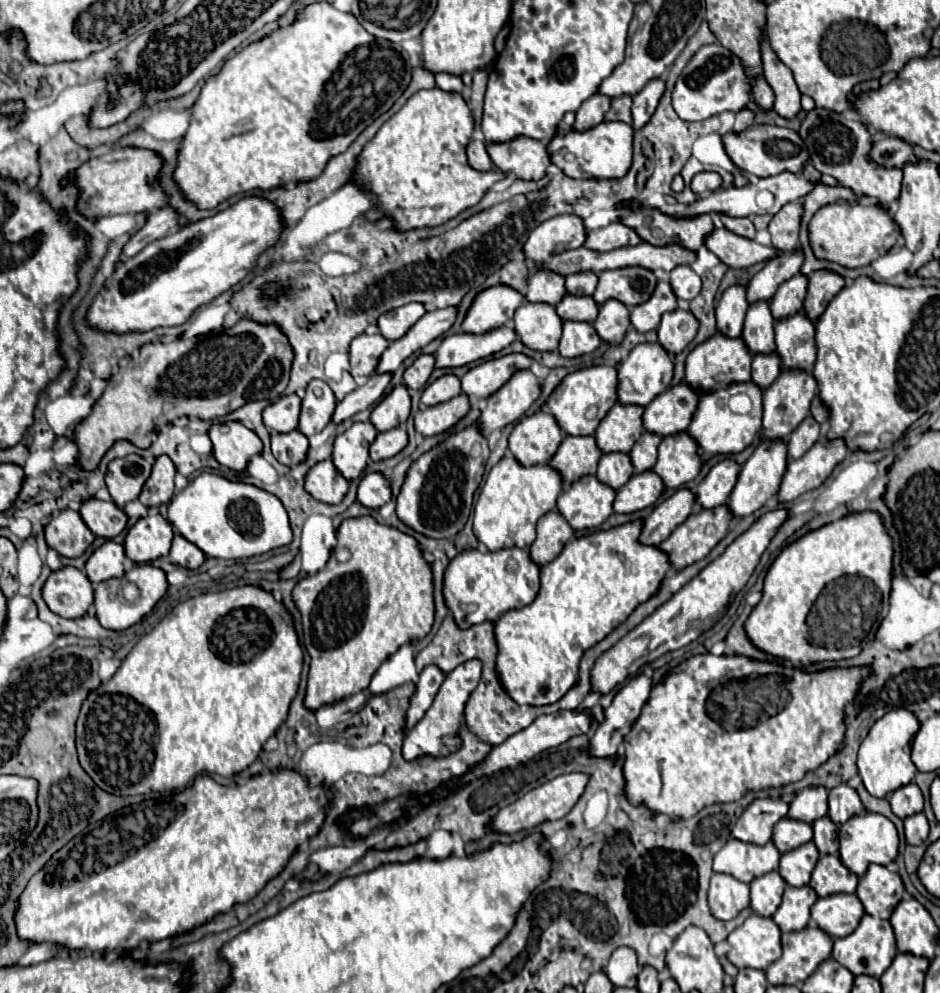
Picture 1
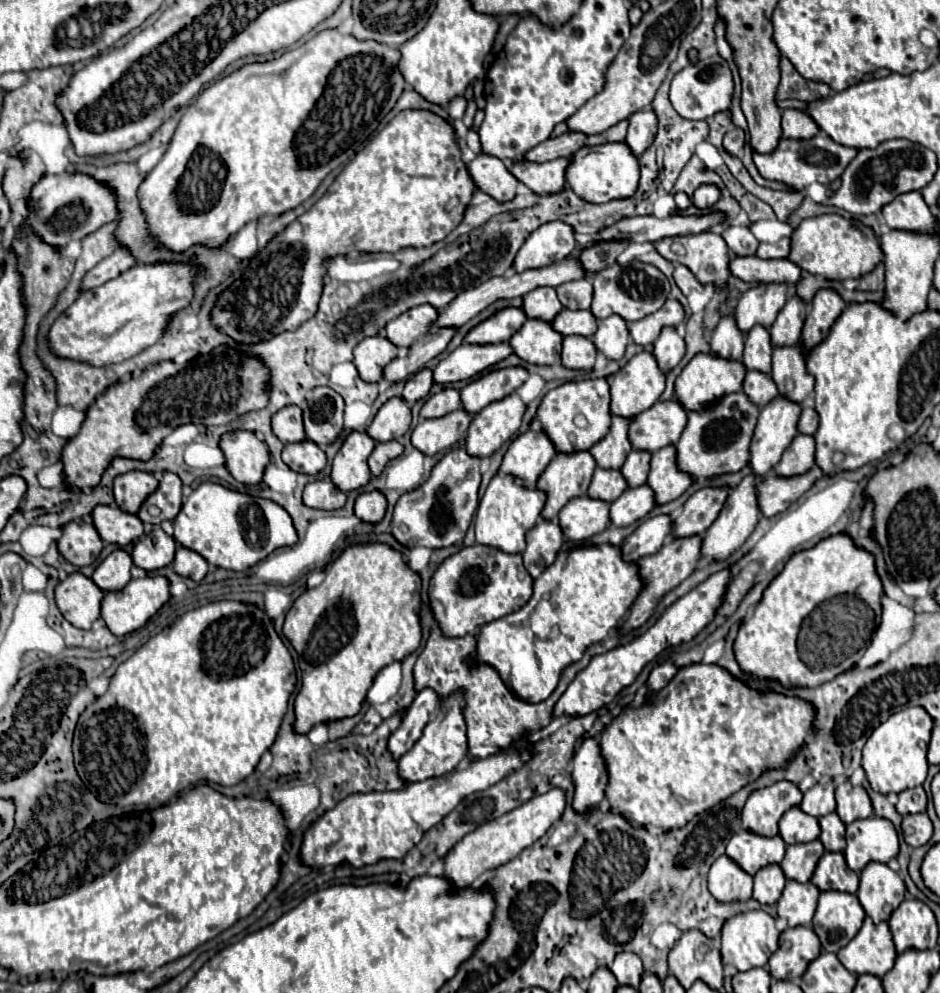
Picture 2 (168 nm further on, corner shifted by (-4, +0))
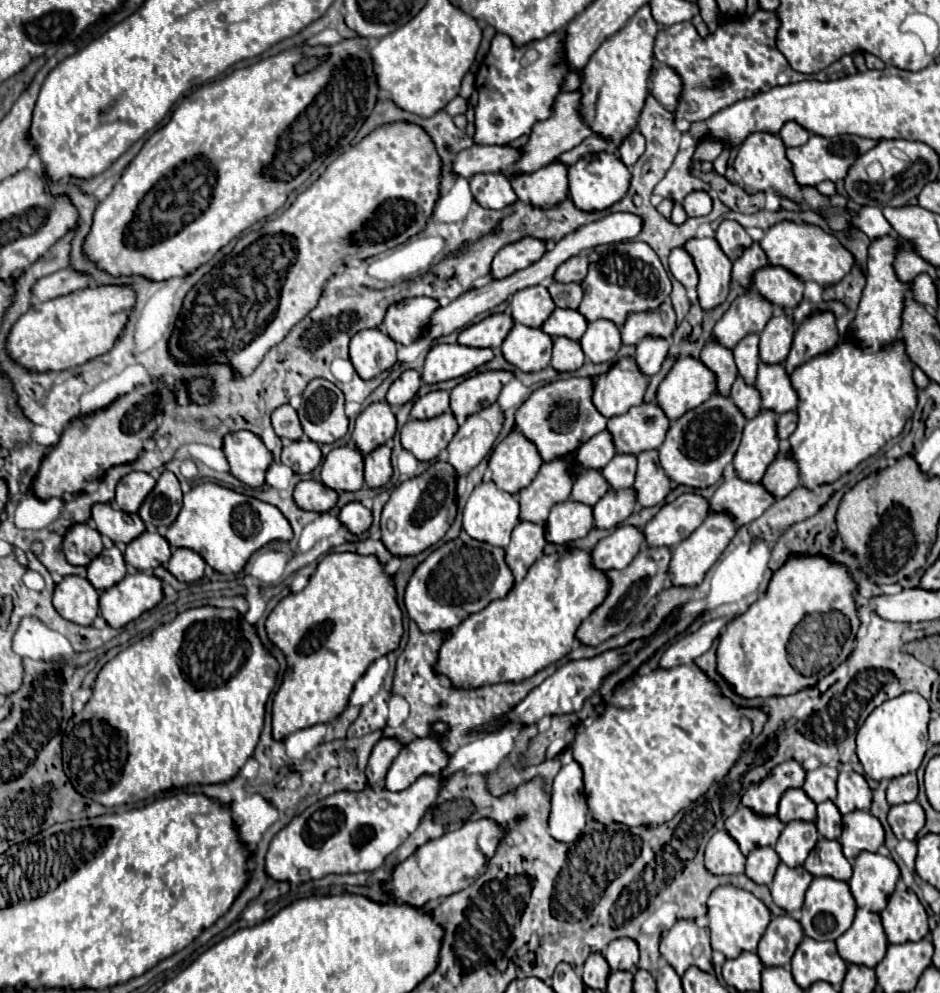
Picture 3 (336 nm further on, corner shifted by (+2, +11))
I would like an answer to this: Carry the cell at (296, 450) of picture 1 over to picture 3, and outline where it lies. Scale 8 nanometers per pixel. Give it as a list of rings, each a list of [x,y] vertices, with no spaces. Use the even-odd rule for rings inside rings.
[[[308,438],[286,442],[286,446],[282,448],[282,462],[300,474],[312,472],[320,464],[320,460],[322,460],[322,454],[318,444]]]

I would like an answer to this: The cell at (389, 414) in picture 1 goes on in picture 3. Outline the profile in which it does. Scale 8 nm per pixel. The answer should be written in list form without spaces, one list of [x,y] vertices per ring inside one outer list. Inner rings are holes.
[[[372,402],[358,418],[356,428],[352,434],[352,440],[356,448],[362,454],[372,452],[372,448],[388,442],[396,432],[396,416],[390,408],[390,404],[384,402]]]

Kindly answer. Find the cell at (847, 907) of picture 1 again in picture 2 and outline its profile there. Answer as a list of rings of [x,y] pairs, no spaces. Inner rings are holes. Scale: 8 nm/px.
[[[822,891],[812,929],[818,935],[822,949],[838,953],[860,931],[866,913],[852,893]]]

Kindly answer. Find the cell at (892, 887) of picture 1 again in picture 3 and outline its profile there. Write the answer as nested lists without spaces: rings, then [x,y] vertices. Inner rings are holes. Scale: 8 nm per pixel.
[[[862,852],[854,862],[854,874],[848,886],[858,908],[882,912],[896,888],[898,878],[900,872],[892,858],[874,852]]]

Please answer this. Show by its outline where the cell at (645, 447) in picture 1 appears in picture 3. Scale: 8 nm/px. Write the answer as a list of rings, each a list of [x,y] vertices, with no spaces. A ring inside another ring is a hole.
[[[616,454],[608,462],[608,468],[602,468],[602,474],[608,480],[612,490],[632,486],[634,484],[634,474],[636,474],[636,456],[632,456],[632,454]]]

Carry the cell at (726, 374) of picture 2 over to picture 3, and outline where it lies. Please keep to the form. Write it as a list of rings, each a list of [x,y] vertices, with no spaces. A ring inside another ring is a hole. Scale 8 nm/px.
[[[692,356],[678,358],[658,388],[656,402],[670,420],[680,418],[688,408],[700,406],[716,392],[716,374]]]

